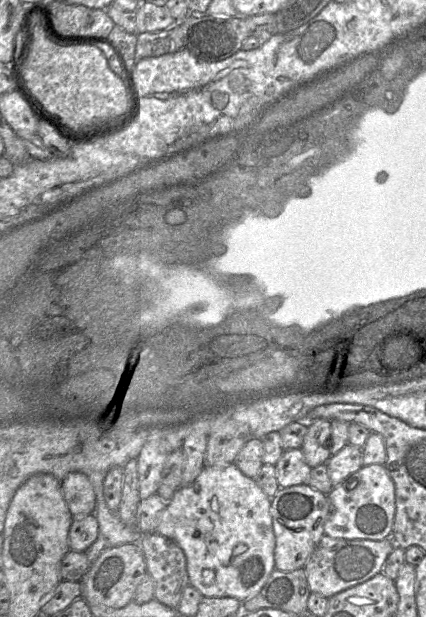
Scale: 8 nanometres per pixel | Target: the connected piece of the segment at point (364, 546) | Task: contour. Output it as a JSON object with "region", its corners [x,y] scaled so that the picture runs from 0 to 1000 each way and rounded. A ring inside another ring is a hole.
{"region":[[[761,865],[714,919],[728,958],[770,971],[817,953],[850,947],[897,927],[904,909],[927,885],[920,874],[812,875]]]}

